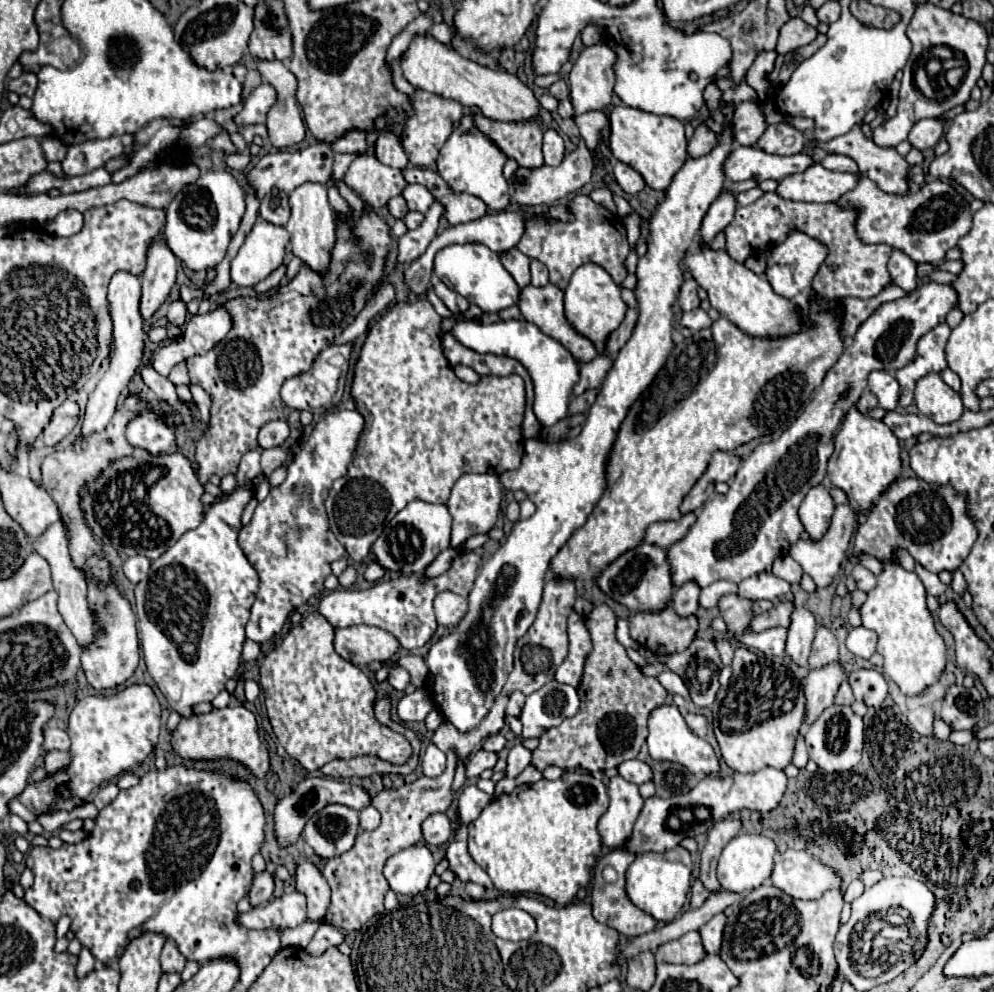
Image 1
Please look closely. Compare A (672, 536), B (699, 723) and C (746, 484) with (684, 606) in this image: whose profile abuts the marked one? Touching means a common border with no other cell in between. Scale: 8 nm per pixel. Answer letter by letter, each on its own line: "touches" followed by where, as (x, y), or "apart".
A: apart
B: apart
C: touches (689, 582)

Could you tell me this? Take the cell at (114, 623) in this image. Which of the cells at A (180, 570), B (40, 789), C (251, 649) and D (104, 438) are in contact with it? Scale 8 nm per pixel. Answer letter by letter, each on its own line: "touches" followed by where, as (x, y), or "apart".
A: touches (139, 643)
B: touches (108, 691)
C: apart
D: touches (97, 587)

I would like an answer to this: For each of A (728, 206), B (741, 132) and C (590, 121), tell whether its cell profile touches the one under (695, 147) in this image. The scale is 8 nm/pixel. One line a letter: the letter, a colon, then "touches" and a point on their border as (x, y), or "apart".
A: apart
B: apart
C: apart

